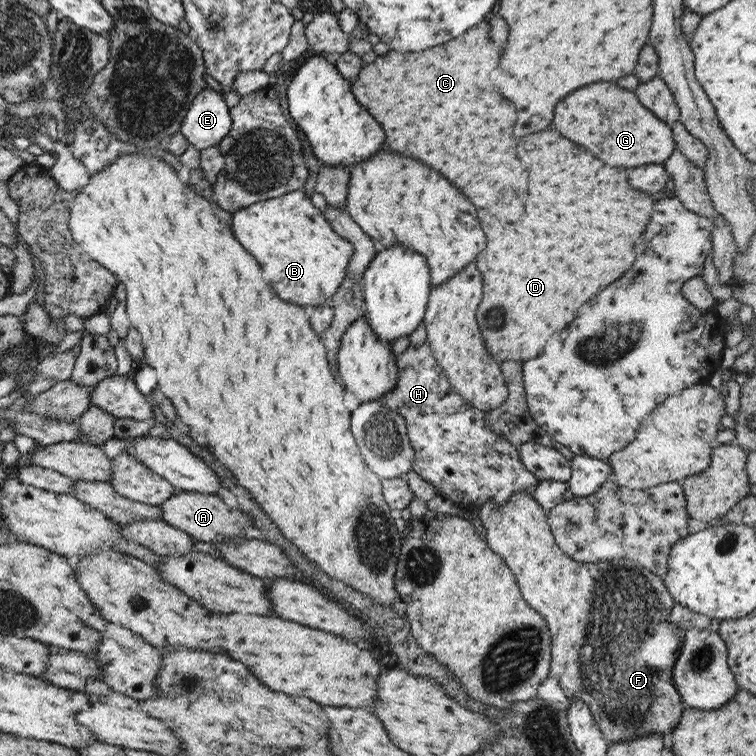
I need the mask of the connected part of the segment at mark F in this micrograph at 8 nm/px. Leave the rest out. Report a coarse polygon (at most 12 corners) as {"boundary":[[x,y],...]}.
{"boundary":[[525,490],[474,513],[611,745],[681,718],[661,578],[571,560]]}

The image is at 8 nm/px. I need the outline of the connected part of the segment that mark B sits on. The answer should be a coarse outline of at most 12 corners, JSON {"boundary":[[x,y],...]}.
{"boundary":[[302,189],[235,211],[277,296],[317,306],[353,253]]}

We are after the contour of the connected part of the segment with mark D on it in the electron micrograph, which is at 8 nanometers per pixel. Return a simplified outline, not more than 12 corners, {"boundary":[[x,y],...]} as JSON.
{"boundary":[[555,130],[523,136],[525,214],[477,212],[475,320],[537,356],[631,266],[653,208]]}

